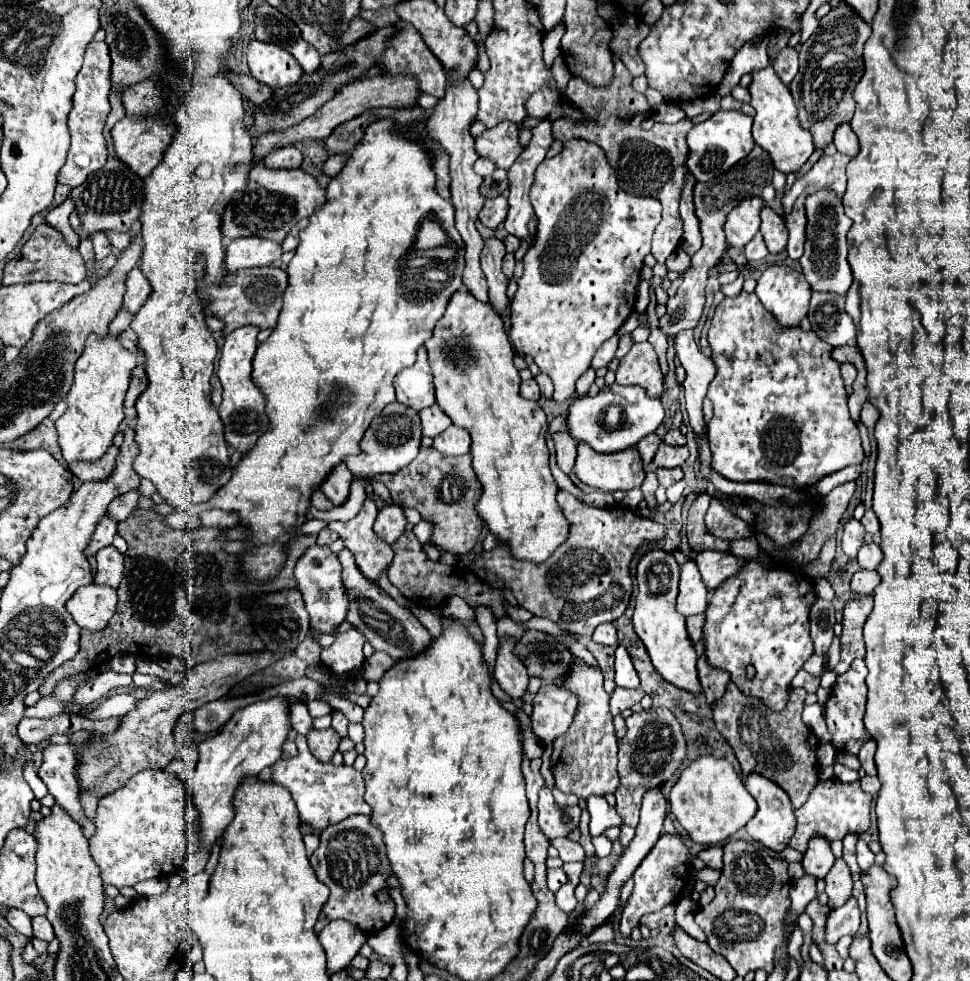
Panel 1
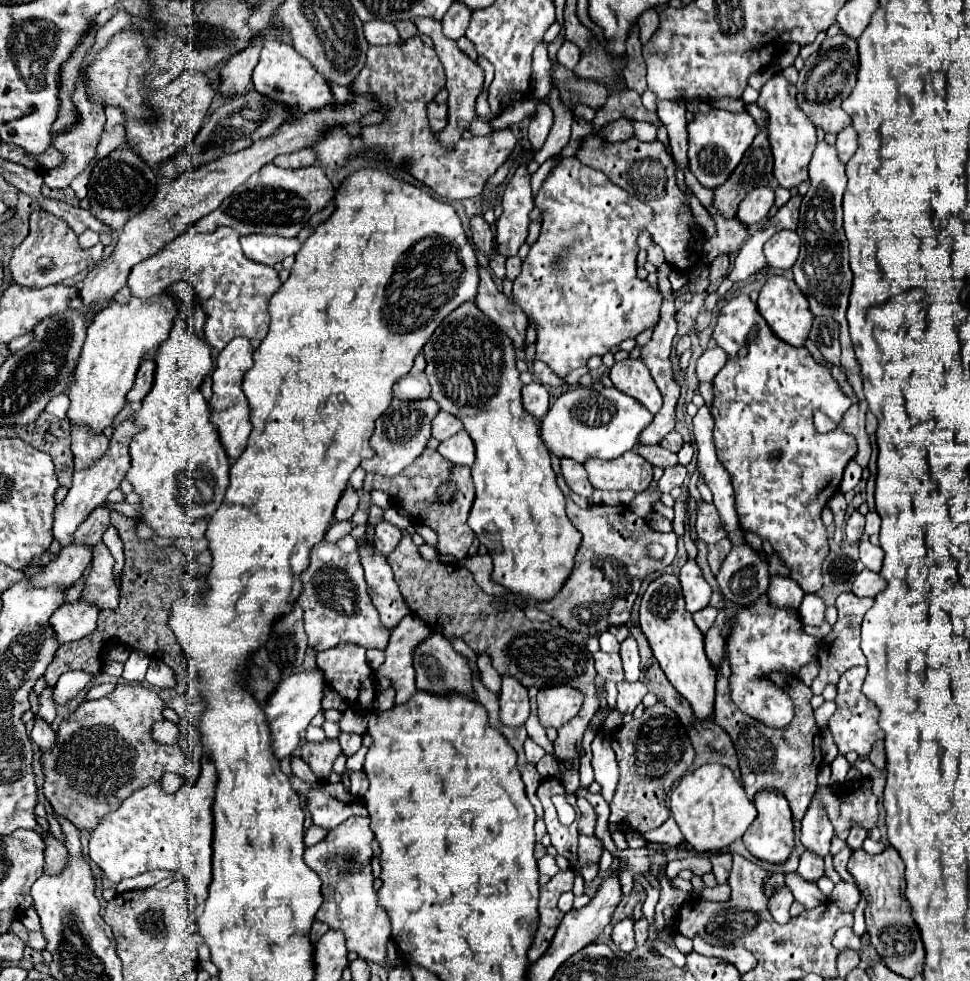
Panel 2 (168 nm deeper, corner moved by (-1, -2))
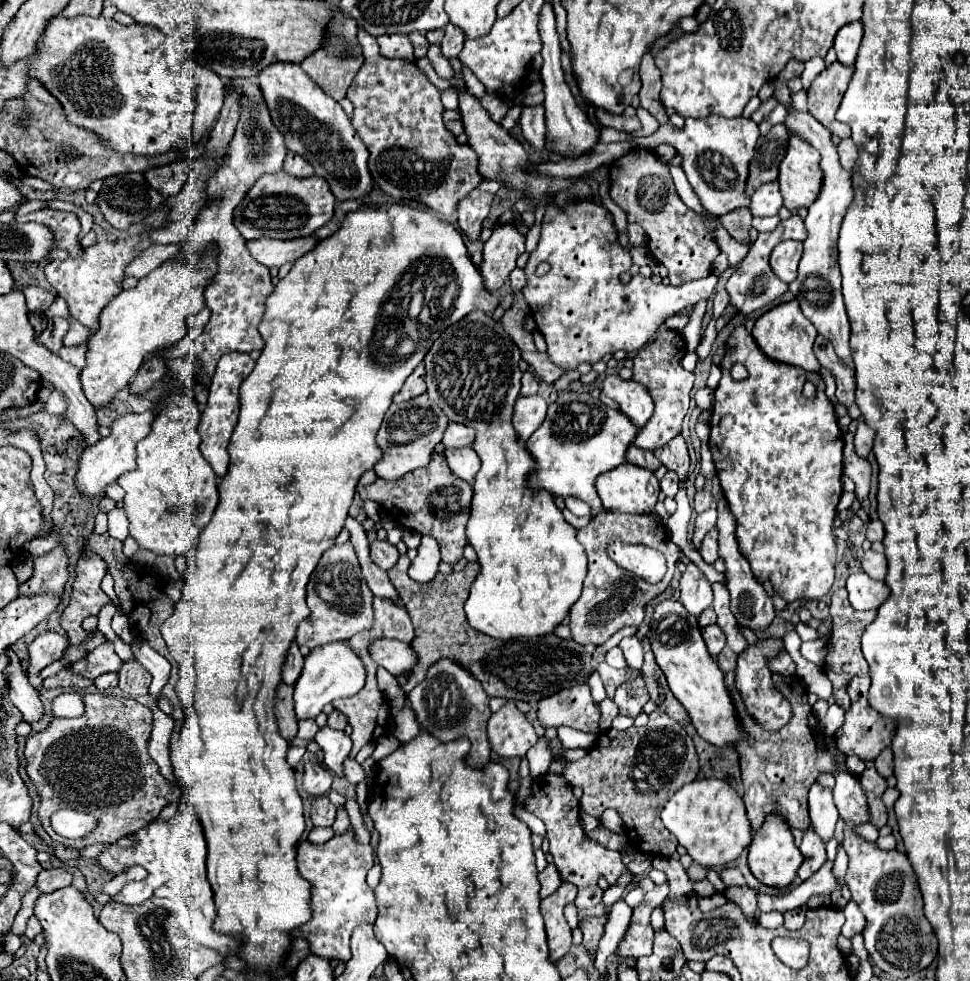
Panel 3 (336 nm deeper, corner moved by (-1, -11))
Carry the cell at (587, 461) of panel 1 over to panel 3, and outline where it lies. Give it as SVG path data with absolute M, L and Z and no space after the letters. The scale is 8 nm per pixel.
M633 463L603 473L595 487L605 509L623 513L651 513L661 491L659 479Z

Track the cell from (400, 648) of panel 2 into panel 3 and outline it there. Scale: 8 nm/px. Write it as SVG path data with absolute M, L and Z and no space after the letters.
M405 707L401 711L393 709L393 723L395 723L395 737L401 743L411 741L419 733L419 723L415 721L415 713L411 707Z

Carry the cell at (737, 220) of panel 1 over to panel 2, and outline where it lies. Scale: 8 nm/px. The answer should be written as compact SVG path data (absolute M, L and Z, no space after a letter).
M769 186L751 190L743 198L743 202L741 202L739 210L737 210L739 222L745 224L747 228L753 228L761 220L765 220L767 214L769 214L769 208L773 206L773 198L775 198L775 194L773 194L773 190Z

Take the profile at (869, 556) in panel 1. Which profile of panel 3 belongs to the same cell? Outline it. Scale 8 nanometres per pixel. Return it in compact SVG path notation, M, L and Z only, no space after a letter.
M865 551L861 565L863 565L863 571L867 575L871 575L873 579L885 579L885 575L887 575L887 559L883 553Z

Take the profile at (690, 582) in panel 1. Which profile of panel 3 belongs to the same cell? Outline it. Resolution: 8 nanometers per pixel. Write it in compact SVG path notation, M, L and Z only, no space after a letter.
M687 563L687 571L681 575L679 591L681 591L679 601L695 617L699 617L701 611L711 607L713 603L711 583L695 563Z

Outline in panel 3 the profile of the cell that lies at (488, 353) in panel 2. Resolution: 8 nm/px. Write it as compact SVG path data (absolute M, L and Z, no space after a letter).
M471 311L465 319L461 319L461 323L447 327L423 361L429 399L433 399L451 421L469 425L477 431L473 449L481 459L481 469L473 483L467 541L475 549L481 569L465 603L465 613L473 629L493 639L543 637L551 633L557 625L561 625L573 603L579 599L581 585L587 575L587 555L583 545L577 541L577 529L563 519L553 495L547 491L529 491L527 487L529 471L533 471L535 461L525 445L519 443L511 427L513 407L521 389L519 361L519 347L505 333L501 323L483 311Z

